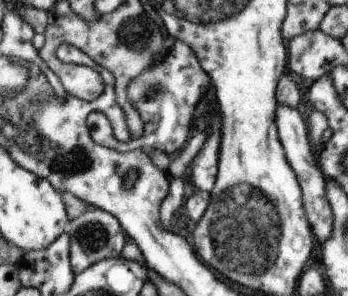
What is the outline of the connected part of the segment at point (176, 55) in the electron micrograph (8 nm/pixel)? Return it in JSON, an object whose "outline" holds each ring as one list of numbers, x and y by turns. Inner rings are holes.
{"outline":[[175,41,171,51,167,53,167,59,157,61,151,69,145,69,141,77,137,77,137,81,133,81,129,85,129,99,131,103,137,107,143,125,143,135,137,139,131,139,127,143,121,143,115,139,113,135,113,127,109,123,109,119,105,117,105,113,89,113,87,115,87,129,89,129,89,137,105,147,105,149,113,149,119,153,129,153,129,151,163,151,169,157,175,157,189,141,191,137,191,125,193,125,193,109,195,105,201,101,203,91,209,87,209,77,207,73,201,69,199,61,195,59,195,53]]}

